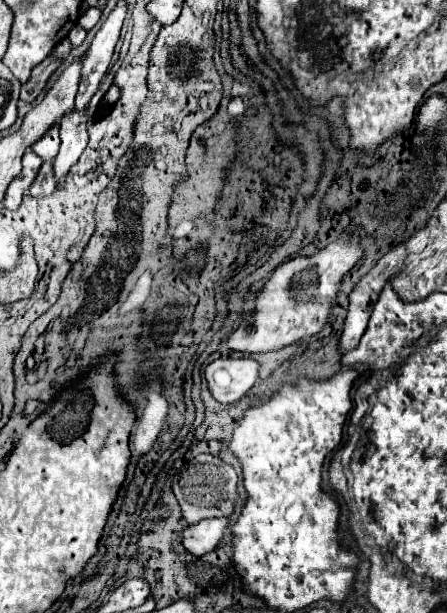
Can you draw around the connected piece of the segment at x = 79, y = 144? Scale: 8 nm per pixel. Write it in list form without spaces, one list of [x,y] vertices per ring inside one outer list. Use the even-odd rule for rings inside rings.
[[[70,109],[70,113],[66,113],[66,117],[62,117],[62,121],[60,121],[62,145],[54,159],[54,173],[58,177],[58,185],[64,183],[64,175],[78,161],[80,153],[86,149],[86,143],[88,143],[86,113],[88,113],[86,109],[82,113],[74,113],[74,109]]]

